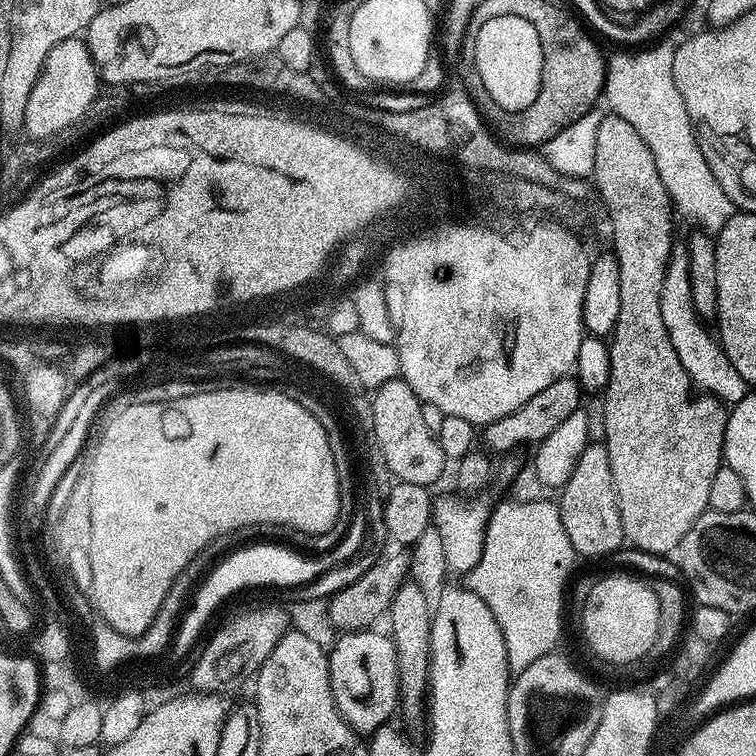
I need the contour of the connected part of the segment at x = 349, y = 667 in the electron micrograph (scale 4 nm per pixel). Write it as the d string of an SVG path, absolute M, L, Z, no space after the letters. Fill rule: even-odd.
M377 630L346 632L328 652L330 686L334 702L350 727L367 738L378 726L389 723L400 704L398 652L391 635Z

